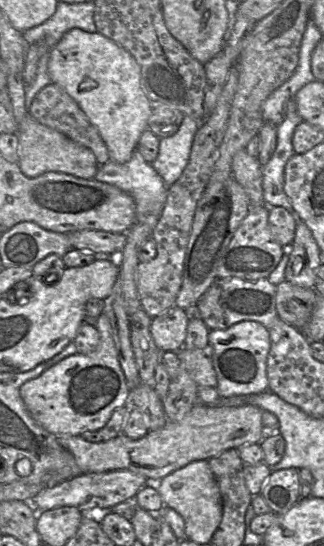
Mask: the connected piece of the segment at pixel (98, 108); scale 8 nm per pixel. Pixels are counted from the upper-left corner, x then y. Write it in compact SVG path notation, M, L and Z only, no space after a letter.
M74 28L66 32L50 49L48 74L51 82L63 88L98 129L107 146L110 160L119 164L128 162L141 134L148 128L148 119L153 106L142 86L140 67L134 57L119 44L98 32L88 33Z

